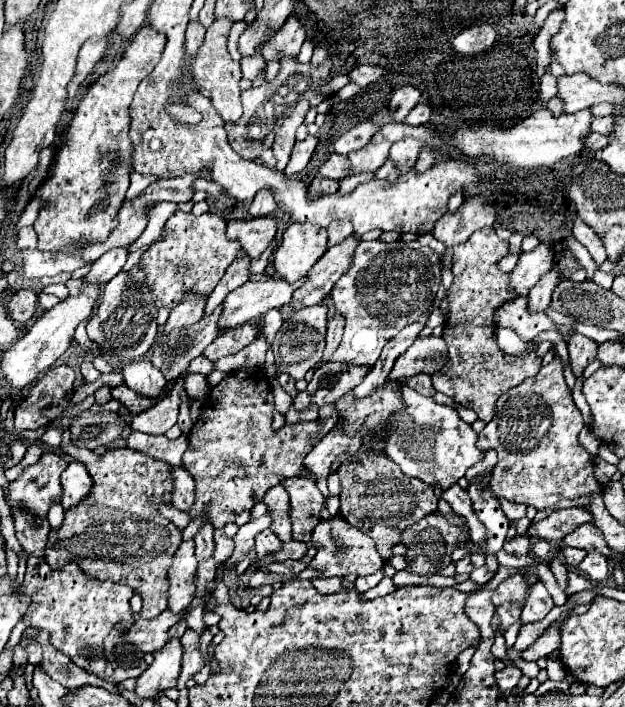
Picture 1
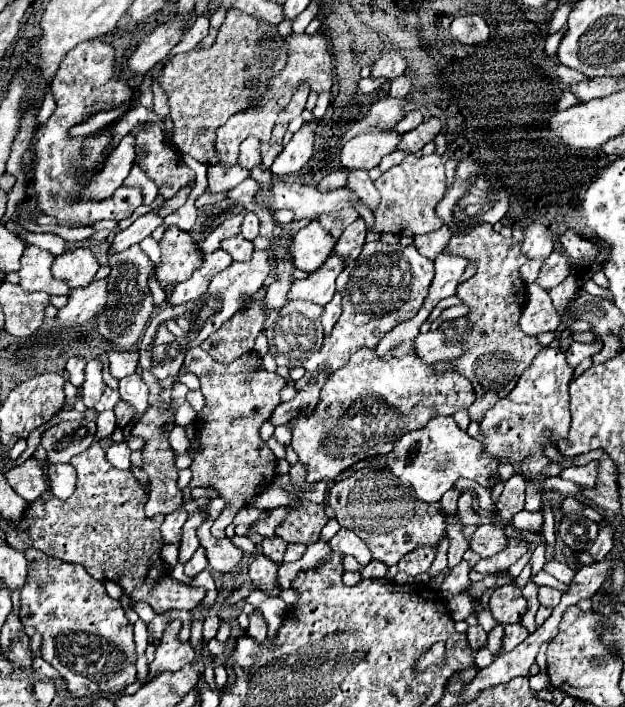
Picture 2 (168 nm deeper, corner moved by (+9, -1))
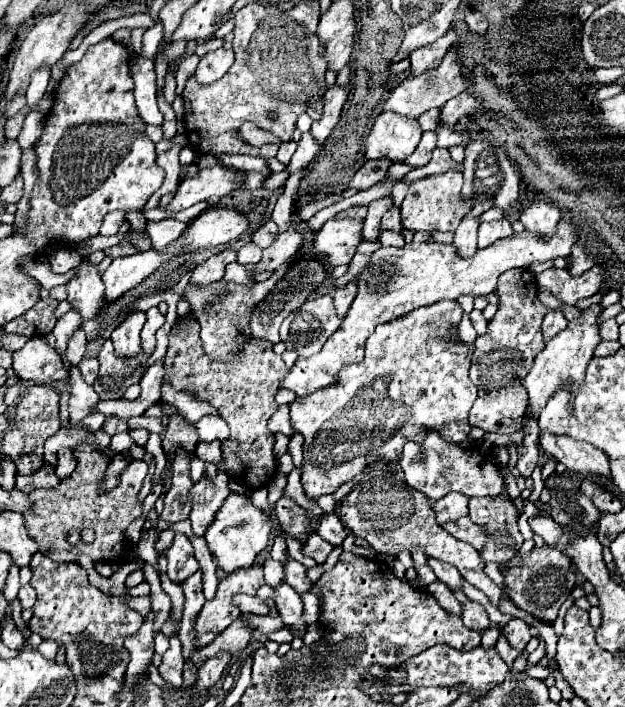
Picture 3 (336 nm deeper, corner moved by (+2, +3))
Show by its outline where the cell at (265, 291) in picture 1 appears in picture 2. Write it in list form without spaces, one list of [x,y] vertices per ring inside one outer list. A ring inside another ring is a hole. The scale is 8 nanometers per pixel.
[[[331,256],[319,270],[313,272],[307,280],[295,280],[289,290],[289,300],[309,300],[319,306],[325,306],[335,294],[335,278],[345,268],[341,256]]]

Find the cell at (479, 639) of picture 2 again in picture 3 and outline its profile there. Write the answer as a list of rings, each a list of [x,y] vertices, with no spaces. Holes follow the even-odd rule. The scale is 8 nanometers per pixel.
[[[468,602],[464,606],[464,612],[462,612],[462,620],[468,628],[476,630],[476,632],[484,632],[488,626],[490,626],[490,620],[488,620],[488,614],[486,610],[476,604],[476,602]]]

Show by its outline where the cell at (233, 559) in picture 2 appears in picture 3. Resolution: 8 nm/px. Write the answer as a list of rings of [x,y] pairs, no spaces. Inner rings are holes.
[[[230,494],[226,498],[226,502],[222,504],[222,508],[218,510],[214,522],[208,526],[204,538],[208,542],[208,548],[216,560],[216,564],[226,572],[232,574],[240,568],[248,568],[250,564],[256,562],[256,556],[268,546],[268,538],[270,538],[270,518],[266,514],[262,514],[256,506],[252,506],[252,502],[242,496],[242,494]]]

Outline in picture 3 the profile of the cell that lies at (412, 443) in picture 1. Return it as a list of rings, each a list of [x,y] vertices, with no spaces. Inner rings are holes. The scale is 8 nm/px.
[[[428,432],[424,442],[406,442],[404,452],[400,458],[400,466],[404,478],[412,488],[418,488],[426,494],[428,500],[436,502],[450,490],[462,492],[466,496],[486,496],[496,498],[502,492],[504,480],[500,476],[500,466],[492,462],[492,452],[484,452],[480,446],[462,446],[446,442],[438,432]]]

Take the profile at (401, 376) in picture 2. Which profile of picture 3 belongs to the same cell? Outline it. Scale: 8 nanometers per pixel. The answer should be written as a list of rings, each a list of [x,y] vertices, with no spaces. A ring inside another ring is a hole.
[[[446,300],[418,308],[416,312],[378,326],[376,332],[366,340],[366,354],[362,362],[346,366],[344,372],[340,372],[336,384],[320,388],[318,392],[292,402],[292,428],[304,436],[302,486],[308,498],[332,494],[338,486],[352,480],[376,460],[400,458],[404,442],[422,442],[428,430],[442,432],[442,436],[446,436],[450,442],[462,442],[468,438],[468,412],[478,396],[478,388],[468,378],[474,344],[450,340],[450,328],[462,320],[462,314],[464,310],[458,302]]]

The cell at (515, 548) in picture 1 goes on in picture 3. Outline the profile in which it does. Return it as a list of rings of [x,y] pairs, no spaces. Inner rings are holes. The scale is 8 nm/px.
[[[468,516],[456,520],[456,522],[446,522],[444,528],[452,534],[452,536],[458,536],[458,540],[464,540],[468,544],[472,544],[478,552],[482,552],[482,548],[486,546],[488,542],[488,530],[482,528],[480,524],[474,524],[470,522]]]

